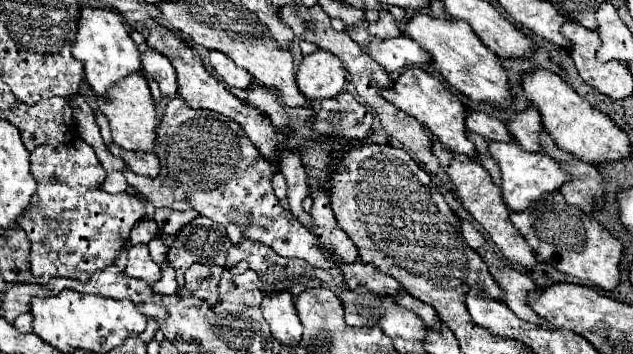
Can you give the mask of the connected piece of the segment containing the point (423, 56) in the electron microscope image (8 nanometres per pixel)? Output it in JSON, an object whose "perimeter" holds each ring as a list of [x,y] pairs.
{"perimeter":[[[374,36],[366,44],[364,52],[372,56],[386,72],[394,72],[404,66],[424,66],[426,62],[430,62],[428,54],[414,40],[406,36],[384,38],[384,40]]]}

